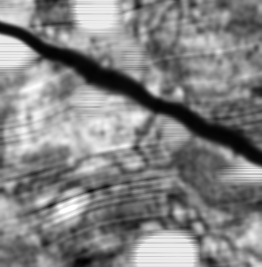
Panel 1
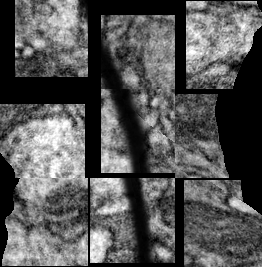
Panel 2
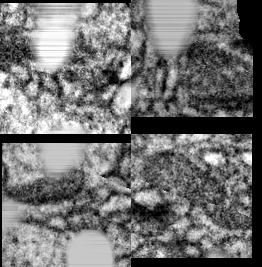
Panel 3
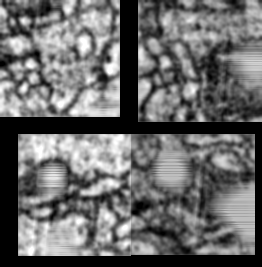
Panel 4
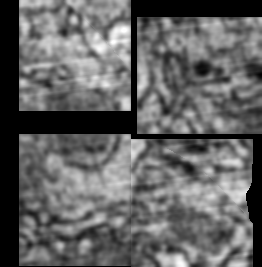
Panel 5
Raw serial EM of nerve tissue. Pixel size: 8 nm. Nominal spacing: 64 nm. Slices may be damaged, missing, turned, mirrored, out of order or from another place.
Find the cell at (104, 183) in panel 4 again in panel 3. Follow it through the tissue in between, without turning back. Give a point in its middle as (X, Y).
(115, 203)

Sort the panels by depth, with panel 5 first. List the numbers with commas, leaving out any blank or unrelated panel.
5, 1, 2, 4, 3

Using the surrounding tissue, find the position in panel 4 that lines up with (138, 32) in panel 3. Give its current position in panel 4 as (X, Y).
(151, 50)

